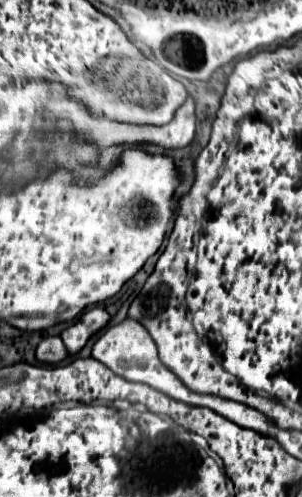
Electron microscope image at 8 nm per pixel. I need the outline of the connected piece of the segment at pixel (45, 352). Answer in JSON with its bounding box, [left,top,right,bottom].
[37,337,69,365]

